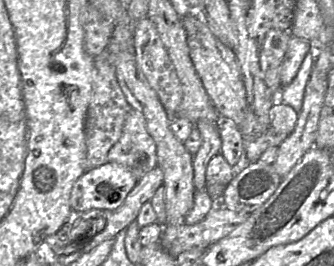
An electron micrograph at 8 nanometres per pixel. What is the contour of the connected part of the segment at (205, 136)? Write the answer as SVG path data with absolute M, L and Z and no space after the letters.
M198 121L195 124L201 134L201 146L193 155L193 183L195 191L206 187L206 168L210 160L219 154L221 137L216 122Z

